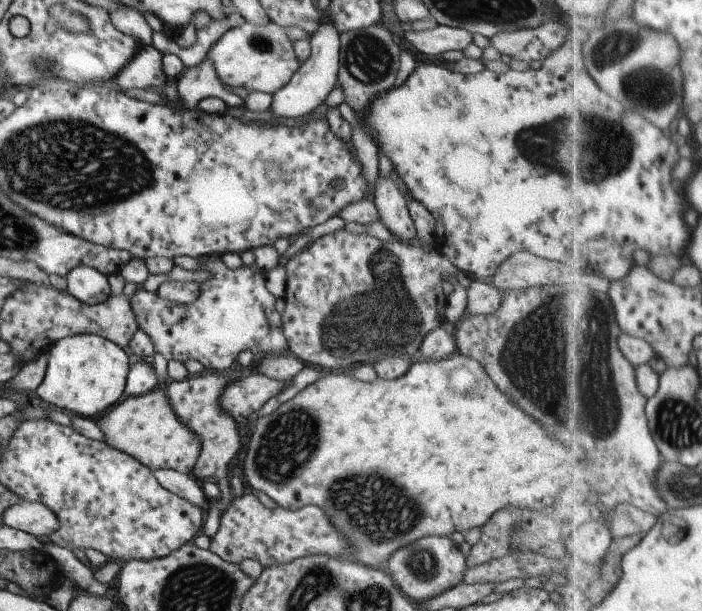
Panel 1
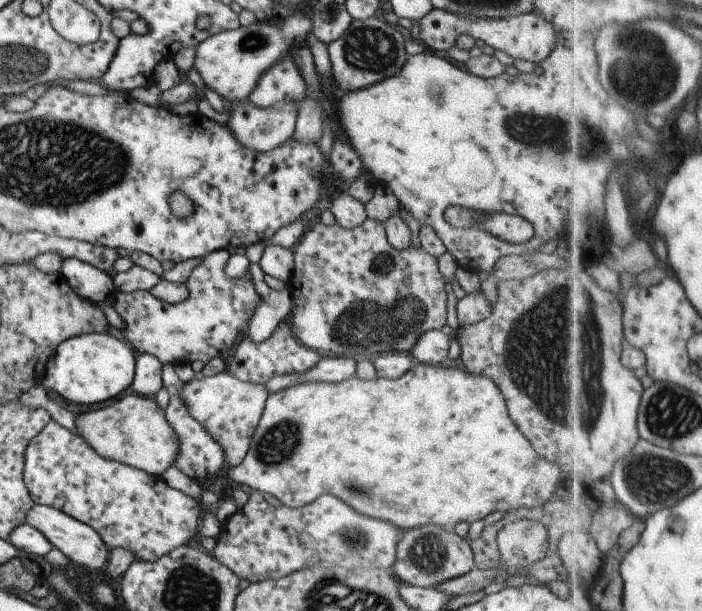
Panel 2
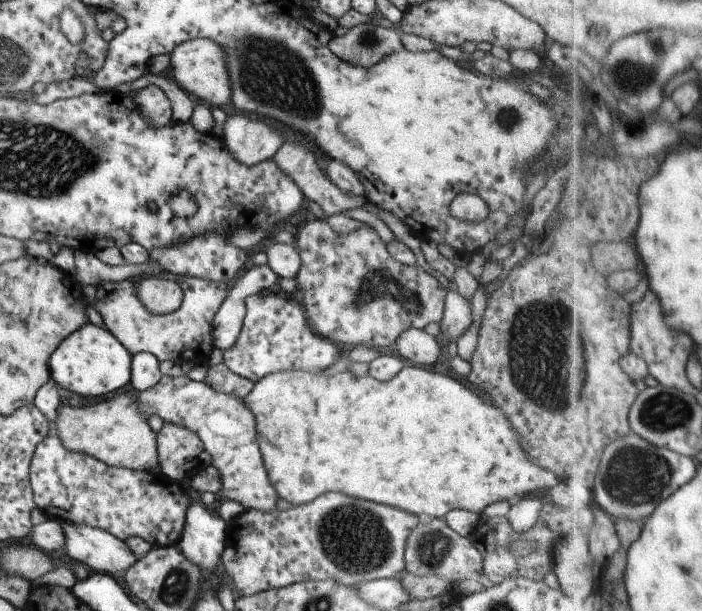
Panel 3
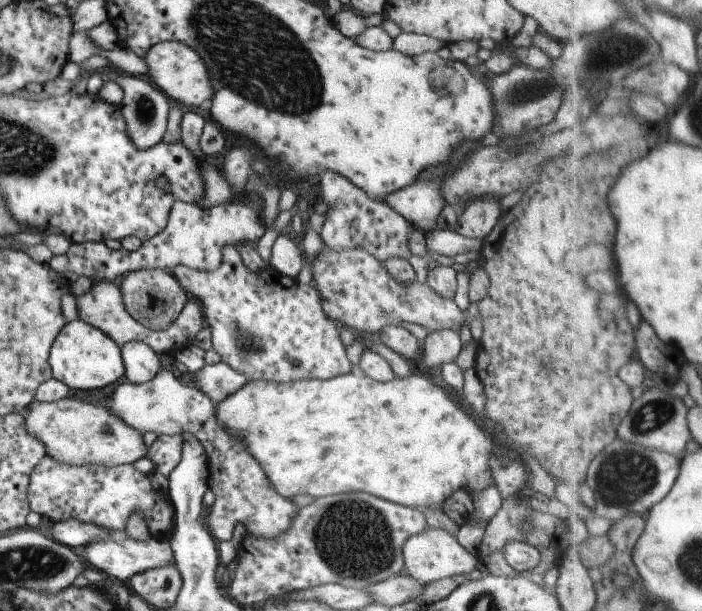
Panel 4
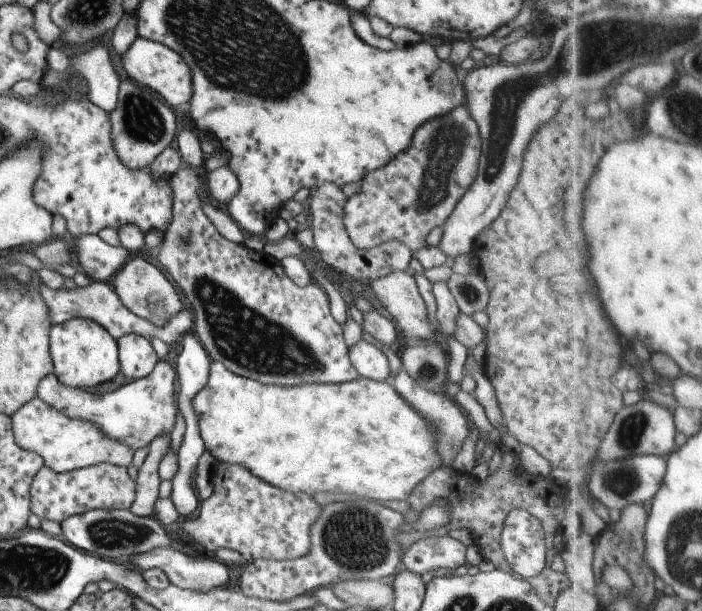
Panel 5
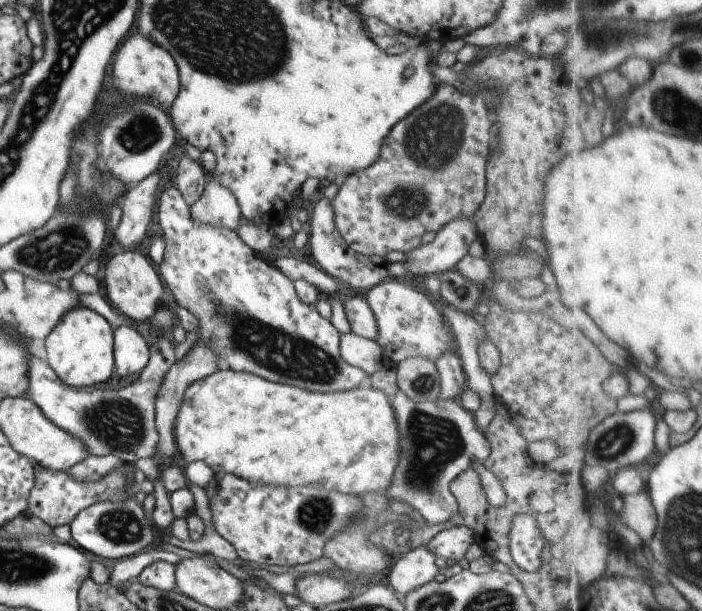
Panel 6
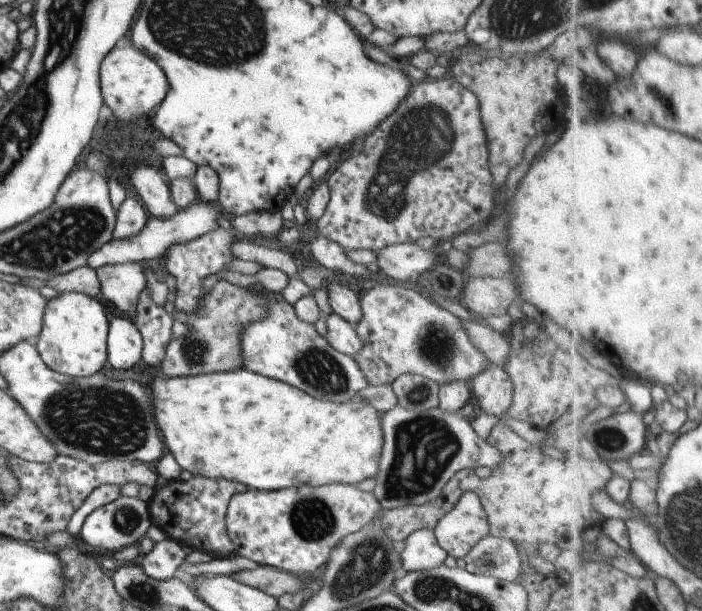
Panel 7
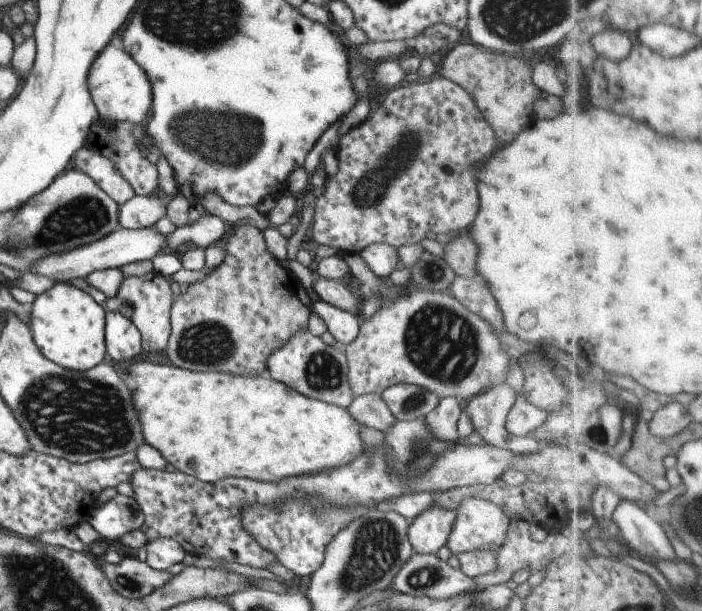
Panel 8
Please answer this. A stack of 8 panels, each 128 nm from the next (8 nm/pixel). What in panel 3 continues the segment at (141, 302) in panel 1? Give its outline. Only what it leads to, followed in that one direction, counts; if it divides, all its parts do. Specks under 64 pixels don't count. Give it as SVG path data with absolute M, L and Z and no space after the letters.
M186 277L180 283L182 301L179 308L175 312L156 317L150 315L136 299L133 290L134 282L135 278L102 282L95 286L92 305L107 332L110 332L130 355L137 351L147 351L159 362L162 360L174 363L191 361L198 364L205 363L205 358L211 358L210 350L213 344L211 344L210 322L225 300L229 284Z

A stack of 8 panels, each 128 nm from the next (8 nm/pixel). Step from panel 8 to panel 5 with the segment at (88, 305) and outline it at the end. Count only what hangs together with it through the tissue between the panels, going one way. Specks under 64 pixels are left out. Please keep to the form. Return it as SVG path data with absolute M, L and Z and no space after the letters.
M72 318L51 326L47 347L52 373L61 384L68 387L91 388L111 380L119 370L116 340L94 320Z

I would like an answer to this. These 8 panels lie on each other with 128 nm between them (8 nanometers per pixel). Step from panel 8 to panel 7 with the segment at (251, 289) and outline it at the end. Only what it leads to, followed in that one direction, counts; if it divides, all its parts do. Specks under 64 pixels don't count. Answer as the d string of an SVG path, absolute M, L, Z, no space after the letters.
M229 276L221 277L210 290L203 293L196 311L173 311L173 321L187 326L187 331L173 337L166 346L160 365L163 377L202 375L207 372L232 371L244 368L240 338L244 327L266 316L266 296L259 291L230 283Z

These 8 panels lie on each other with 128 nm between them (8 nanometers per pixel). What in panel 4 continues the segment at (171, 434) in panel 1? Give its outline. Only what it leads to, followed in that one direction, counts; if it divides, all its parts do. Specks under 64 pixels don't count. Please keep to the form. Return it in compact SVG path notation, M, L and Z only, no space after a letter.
M67 397L52 403L42 403L33 399L21 414L25 432L37 439L44 448L44 454L51 456L60 465L132 465L147 452L141 435L129 428L124 421L113 416L105 406L98 407Z

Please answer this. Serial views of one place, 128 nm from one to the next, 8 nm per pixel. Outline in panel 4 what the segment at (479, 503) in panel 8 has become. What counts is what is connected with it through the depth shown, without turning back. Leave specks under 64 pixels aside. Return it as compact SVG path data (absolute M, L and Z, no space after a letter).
M425 528L420 533L410 536L401 547L403 572L421 584L433 582L439 578L459 579L475 566L476 557L471 556L457 542L455 536L445 530Z

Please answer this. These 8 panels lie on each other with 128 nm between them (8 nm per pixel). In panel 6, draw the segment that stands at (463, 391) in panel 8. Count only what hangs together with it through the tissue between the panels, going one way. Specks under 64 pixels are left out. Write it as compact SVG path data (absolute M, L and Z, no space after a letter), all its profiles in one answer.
M391 277L367 289L364 301L373 313L376 324L374 341L382 352L380 360L383 365L395 367L409 357L421 357L434 364L444 352L457 352L455 339L440 312L427 297L403 284L400 278Z

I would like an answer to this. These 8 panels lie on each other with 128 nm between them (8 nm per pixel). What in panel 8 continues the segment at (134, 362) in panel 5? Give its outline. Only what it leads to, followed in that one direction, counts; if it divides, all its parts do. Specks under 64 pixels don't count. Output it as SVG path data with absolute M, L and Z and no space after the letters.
M120 312L104 313L104 349L115 362L129 362L142 351L135 325Z

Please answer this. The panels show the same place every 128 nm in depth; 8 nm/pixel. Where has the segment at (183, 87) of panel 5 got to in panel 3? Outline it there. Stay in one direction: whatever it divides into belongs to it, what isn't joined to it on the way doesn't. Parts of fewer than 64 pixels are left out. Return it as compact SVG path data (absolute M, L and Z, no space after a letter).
M189 39L176 44L167 55L167 76L195 101L207 106L225 106L230 101L230 86L224 61L224 49L205 39Z

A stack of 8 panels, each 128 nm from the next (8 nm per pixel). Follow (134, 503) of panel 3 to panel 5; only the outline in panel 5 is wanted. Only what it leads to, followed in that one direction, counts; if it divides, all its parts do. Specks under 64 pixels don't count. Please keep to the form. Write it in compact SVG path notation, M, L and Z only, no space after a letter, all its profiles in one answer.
M99 463L77 470L56 473L43 465L33 476L29 489L29 510L40 520L54 520L61 524L73 515L80 515L91 509L128 509L134 499L134 482L129 478L126 467Z

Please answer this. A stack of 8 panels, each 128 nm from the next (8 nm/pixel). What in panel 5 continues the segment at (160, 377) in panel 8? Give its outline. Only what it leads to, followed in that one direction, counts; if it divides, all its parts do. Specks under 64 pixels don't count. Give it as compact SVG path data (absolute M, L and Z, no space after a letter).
M211 360L206 383L193 395L190 407L195 413L197 430L204 450L208 450L216 460L230 465L241 465L253 476L287 492L302 492L308 495L318 492L327 492L327 494L343 494L345 492L345 494L353 494L365 499L383 500L383 502L395 500L397 502L397 500L406 500L406 496L413 490L413 485L427 476L431 469L440 468L440 458L434 451L435 443L428 424L393 390L389 381L372 381L358 377L341 384L304 384L293 386L293 388L283 388L283 386L264 385L256 380L243 378L229 372L220 362Z

